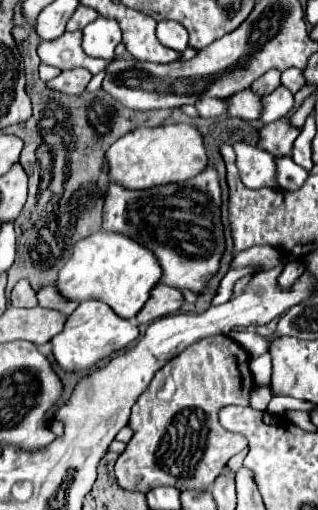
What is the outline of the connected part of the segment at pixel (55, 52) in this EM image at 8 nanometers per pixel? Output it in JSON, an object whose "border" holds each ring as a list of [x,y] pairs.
{"border":[[[65,32],[61,38],[41,42],[39,46],[41,62],[57,66],[61,70],[85,68],[85,70],[91,70],[91,74],[105,70],[110,60],[87,56],[81,48],[81,38],[83,38],[83,32]]]}

